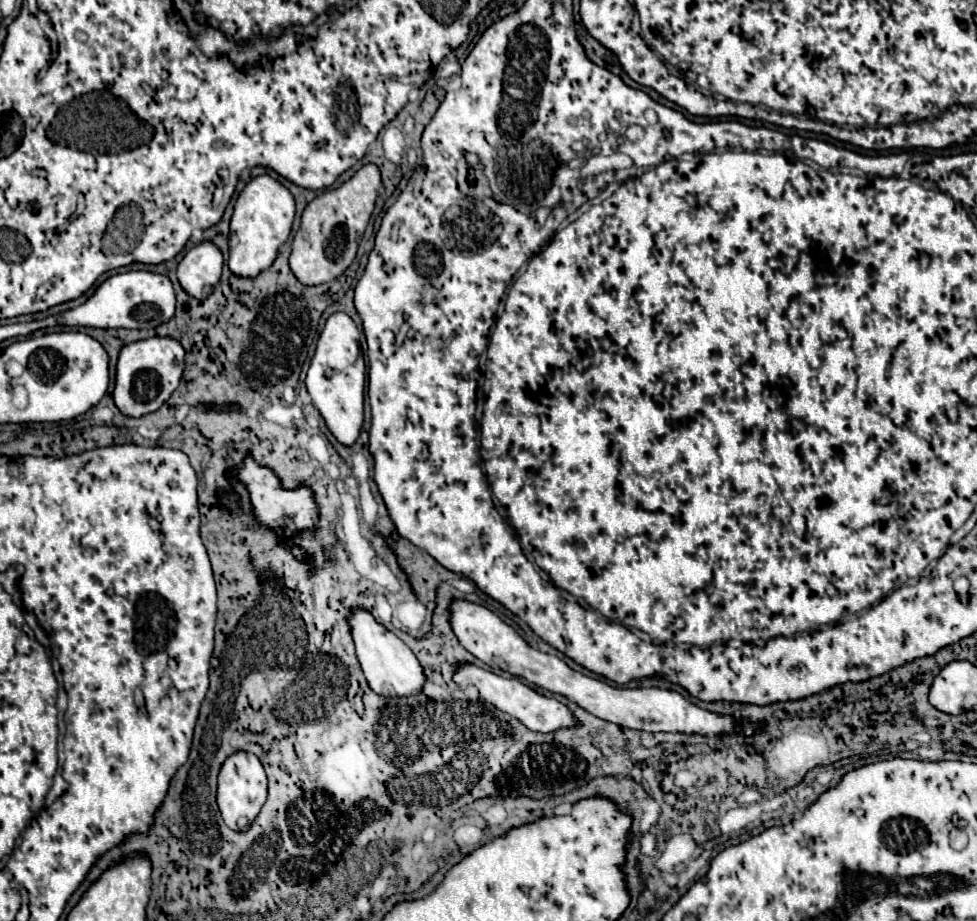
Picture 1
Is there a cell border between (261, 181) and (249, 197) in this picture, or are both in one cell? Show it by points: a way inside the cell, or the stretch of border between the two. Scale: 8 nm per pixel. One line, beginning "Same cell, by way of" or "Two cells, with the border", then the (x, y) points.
Same cell, by way of (252, 187)

